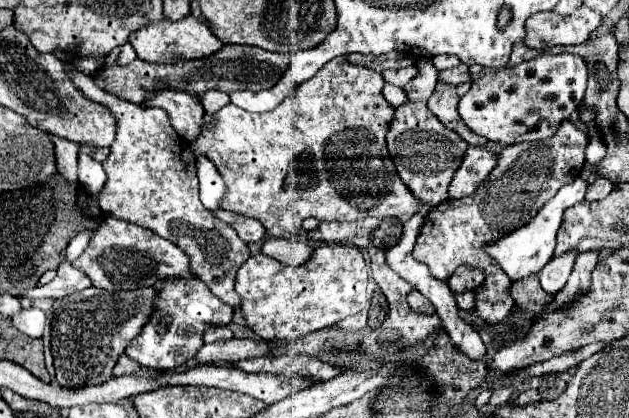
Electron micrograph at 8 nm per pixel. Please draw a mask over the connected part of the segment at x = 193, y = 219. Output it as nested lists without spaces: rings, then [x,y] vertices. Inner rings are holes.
[[[65,62],[65,70],[87,98],[107,106],[117,120],[117,138],[111,144],[109,158],[103,162],[107,182],[99,198],[101,210],[113,218],[149,228],[157,236],[177,244],[189,256],[195,278],[205,282],[225,304],[237,308],[241,300],[233,282],[235,272],[249,258],[249,248],[229,224],[211,216],[201,204],[195,156],[185,146],[185,140],[175,134],[167,114],[161,108],[143,108],[101,90],[91,76],[79,72],[71,62]],[[185,230],[193,230],[193,234],[185,234]]]

